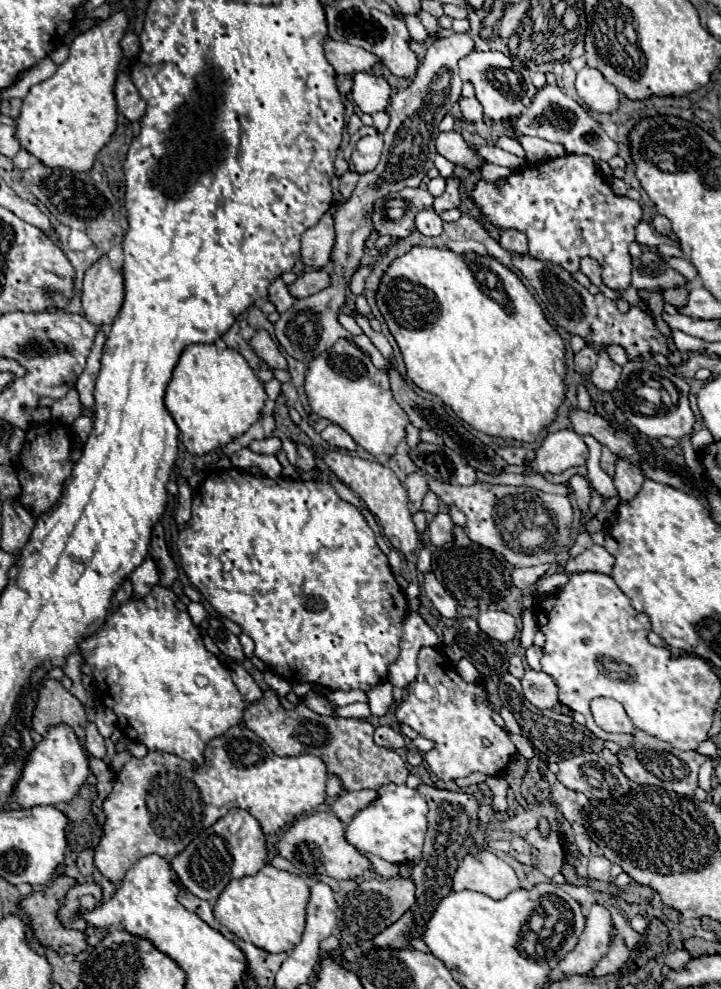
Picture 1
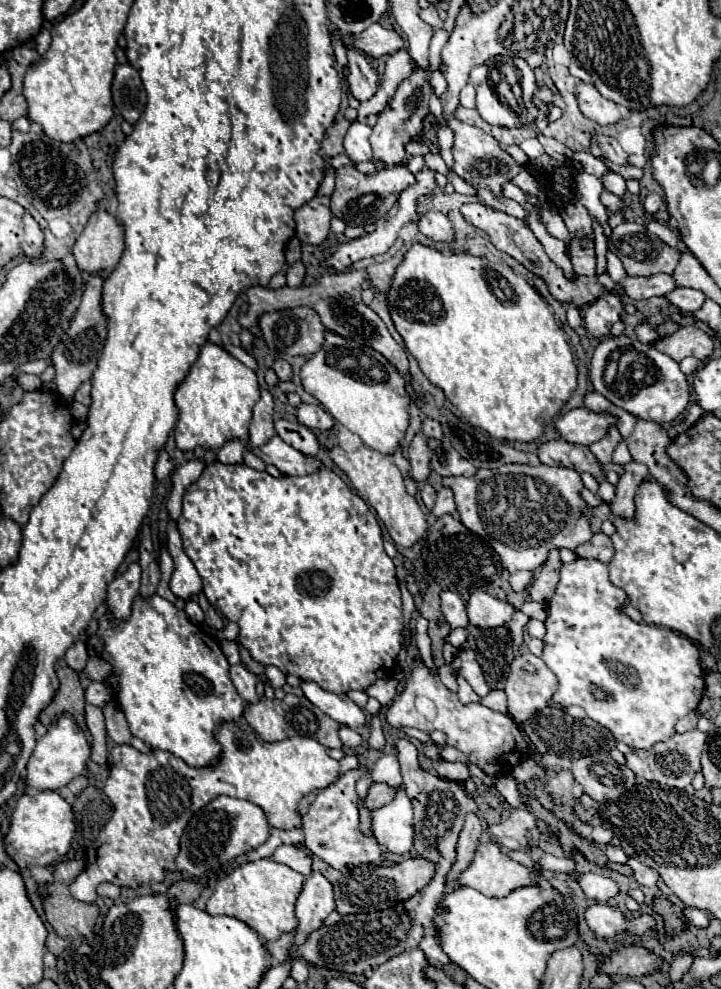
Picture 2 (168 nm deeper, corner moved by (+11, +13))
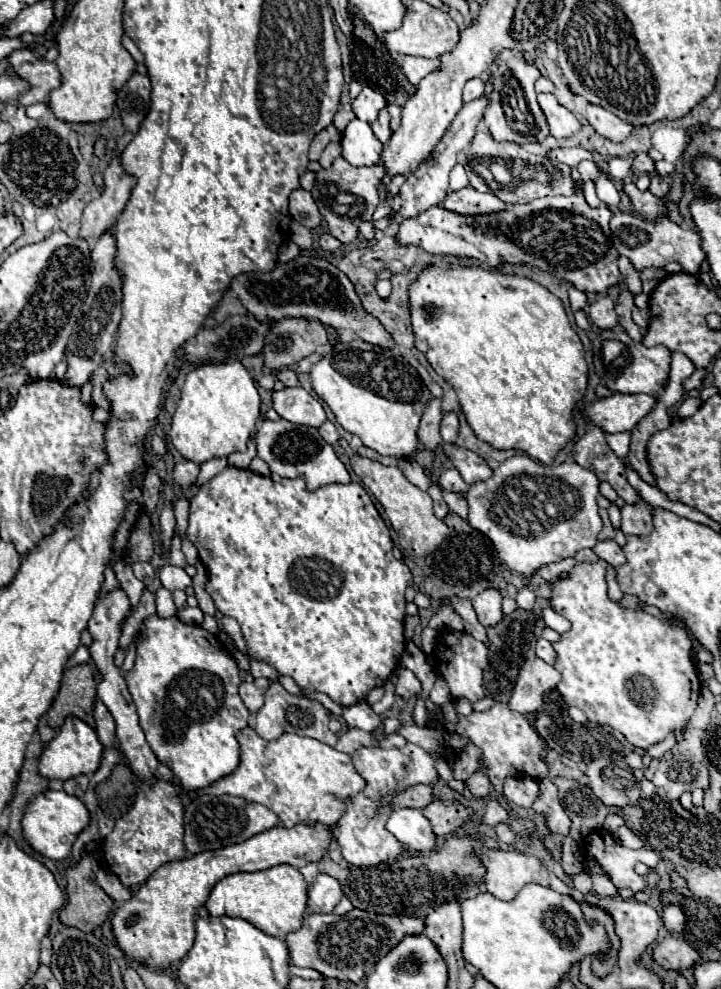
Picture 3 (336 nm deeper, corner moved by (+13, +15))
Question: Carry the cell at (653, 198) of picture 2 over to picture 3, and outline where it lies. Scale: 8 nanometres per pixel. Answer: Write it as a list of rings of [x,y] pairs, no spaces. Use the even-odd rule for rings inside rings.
[[[653,176],[649,190],[651,190],[655,196],[663,198],[663,196],[667,196],[667,192],[669,192],[669,182],[667,182],[665,178],[661,178],[661,176]]]

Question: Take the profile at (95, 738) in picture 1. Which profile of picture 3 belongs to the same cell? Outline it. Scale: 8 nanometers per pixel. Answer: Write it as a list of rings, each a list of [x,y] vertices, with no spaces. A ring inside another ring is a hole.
[[[97,700],[95,704],[95,722],[97,722],[95,730],[103,746],[111,746],[115,742],[115,720],[101,700]]]

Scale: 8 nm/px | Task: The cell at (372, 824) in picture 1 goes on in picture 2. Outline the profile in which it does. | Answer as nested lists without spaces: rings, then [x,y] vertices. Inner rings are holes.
[[[403,788],[395,790],[389,804],[371,810],[371,832],[389,852],[407,854],[413,848],[413,806]]]

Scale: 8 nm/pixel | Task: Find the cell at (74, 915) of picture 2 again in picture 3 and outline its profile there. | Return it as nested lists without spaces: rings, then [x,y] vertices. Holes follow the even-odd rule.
[[[83,856],[77,866],[67,868],[67,906],[61,908],[59,920],[65,926],[75,926],[83,932],[99,928],[113,912],[113,900],[95,882],[97,862],[93,856]]]

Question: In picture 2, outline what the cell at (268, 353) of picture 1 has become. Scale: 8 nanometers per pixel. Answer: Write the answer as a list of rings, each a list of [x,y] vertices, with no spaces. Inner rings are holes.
[[[277,358],[277,360],[273,362],[273,370],[275,370],[275,374],[279,376],[279,380],[289,380],[289,378],[291,378],[291,366],[289,366],[289,362],[285,362],[283,358]]]

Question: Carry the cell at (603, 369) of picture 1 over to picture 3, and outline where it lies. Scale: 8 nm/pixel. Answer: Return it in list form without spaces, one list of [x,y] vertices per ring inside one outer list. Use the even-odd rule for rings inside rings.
[[[601,296],[601,300],[595,300],[589,306],[589,318],[599,328],[615,328],[617,326],[617,314],[613,310],[615,302],[609,296]]]

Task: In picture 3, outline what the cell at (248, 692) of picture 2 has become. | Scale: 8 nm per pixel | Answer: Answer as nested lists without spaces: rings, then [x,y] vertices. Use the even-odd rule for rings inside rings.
[[[266,678],[255,679],[253,682],[243,682],[239,692],[241,698],[245,702],[245,706],[249,708],[251,714],[257,714],[257,710],[263,706],[265,700],[265,692],[270,686],[270,681]]]

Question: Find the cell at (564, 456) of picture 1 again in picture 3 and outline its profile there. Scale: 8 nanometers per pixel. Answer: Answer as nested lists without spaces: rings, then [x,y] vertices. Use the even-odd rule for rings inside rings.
[[[613,394],[591,404],[585,414],[605,432],[627,432],[633,430],[655,404],[657,400],[647,394]]]

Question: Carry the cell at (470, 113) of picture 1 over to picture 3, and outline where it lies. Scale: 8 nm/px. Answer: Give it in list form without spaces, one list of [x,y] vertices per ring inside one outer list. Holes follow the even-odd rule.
[[[481,78],[467,80],[467,84],[463,88],[463,102],[471,102],[471,100],[479,98],[483,94],[483,88],[485,88],[485,82]]]

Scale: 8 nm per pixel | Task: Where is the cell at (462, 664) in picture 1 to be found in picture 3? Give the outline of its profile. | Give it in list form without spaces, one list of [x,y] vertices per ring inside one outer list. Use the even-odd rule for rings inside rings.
[[[437,675],[434,686],[430,691],[429,698],[437,706],[452,702],[453,700],[446,682],[441,679],[441,676],[439,675]]]

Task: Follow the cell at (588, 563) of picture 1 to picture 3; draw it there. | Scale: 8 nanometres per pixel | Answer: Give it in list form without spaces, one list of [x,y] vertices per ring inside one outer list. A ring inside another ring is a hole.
[[[603,540],[603,542],[597,542],[595,548],[593,548],[593,552],[595,552],[599,558],[603,558],[605,562],[613,564],[615,568],[619,568],[619,566],[623,566],[623,564],[627,562],[627,558],[625,558],[621,546],[619,546],[615,540]]]

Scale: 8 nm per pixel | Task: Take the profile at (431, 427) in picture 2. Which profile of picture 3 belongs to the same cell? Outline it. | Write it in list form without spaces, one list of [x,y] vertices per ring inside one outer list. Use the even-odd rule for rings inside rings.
[[[449,412],[441,420],[441,438],[443,442],[457,442],[457,434],[459,434],[459,418],[457,414]]]

